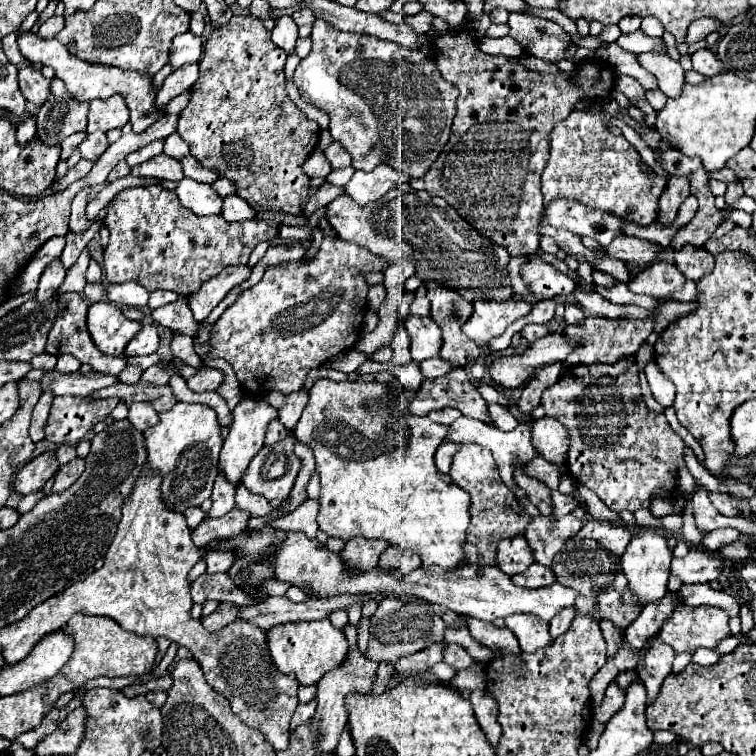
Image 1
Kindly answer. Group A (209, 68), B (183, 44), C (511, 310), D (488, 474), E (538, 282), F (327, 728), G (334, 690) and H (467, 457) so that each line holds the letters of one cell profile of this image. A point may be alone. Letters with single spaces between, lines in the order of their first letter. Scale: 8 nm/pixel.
A
B
C
D H
E
F G

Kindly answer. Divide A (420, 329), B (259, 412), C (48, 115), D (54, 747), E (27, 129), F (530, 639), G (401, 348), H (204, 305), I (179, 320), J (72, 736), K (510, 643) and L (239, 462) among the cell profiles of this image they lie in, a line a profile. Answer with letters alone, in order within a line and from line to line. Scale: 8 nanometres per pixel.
A
B L
C
D J
E
F
G
H
I
K

